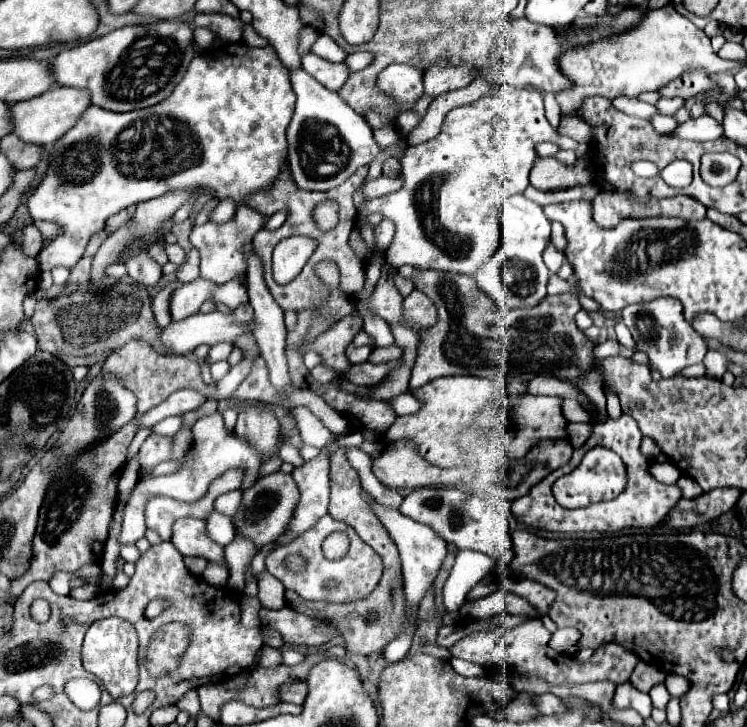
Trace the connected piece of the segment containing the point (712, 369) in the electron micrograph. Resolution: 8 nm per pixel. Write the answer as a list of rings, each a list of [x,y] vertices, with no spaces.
[[[708,351],[706,359],[704,359],[704,367],[706,367],[706,375],[714,377],[714,379],[722,379],[722,375],[726,373],[726,365],[728,365],[728,357],[724,357],[718,351]]]

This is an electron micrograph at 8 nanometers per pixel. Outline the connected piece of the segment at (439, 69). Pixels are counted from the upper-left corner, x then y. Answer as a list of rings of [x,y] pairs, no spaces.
[[[436,65],[424,73],[424,95],[438,97],[442,93],[466,87],[474,77],[476,67],[450,67],[450,65]]]

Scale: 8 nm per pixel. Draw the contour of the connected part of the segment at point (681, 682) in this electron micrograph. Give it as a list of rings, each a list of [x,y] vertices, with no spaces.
[[[668,675],[664,685],[666,685],[668,693],[676,699],[680,699],[689,689],[688,679],[680,675]]]

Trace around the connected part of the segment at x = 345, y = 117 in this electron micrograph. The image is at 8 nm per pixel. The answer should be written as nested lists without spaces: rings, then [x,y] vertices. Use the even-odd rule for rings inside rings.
[[[302,67],[290,69],[288,73],[290,73],[292,89],[296,93],[296,111],[288,127],[288,161],[290,161],[292,179],[296,187],[304,191],[330,191],[338,187],[342,181],[346,181],[359,167],[367,166],[380,153],[380,147],[374,141],[372,129],[368,127],[366,119],[358,115],[354,109],[350,109],[350,105],[346,105],[346,101],[342,101],[338,93],[320,85]]]

